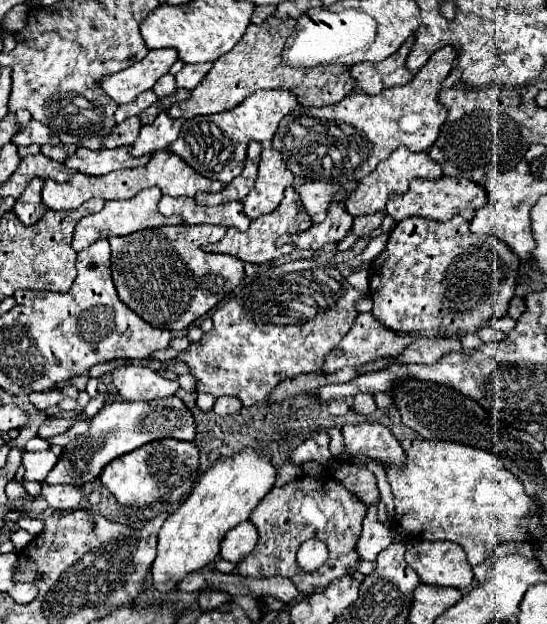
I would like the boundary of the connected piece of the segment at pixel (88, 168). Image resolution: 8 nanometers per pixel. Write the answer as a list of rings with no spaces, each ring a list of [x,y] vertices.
[[[119,146],[119,148],[101,148],[101,150],[89,150],[89,148],[77,148],[73,156],[65,160],[65,166],[73,172],[81,172],[87,176],[103,176],[113,170],[121,168],[137,168],[147,164],[149,154],[143,158],[131,156],[131,146]]]

